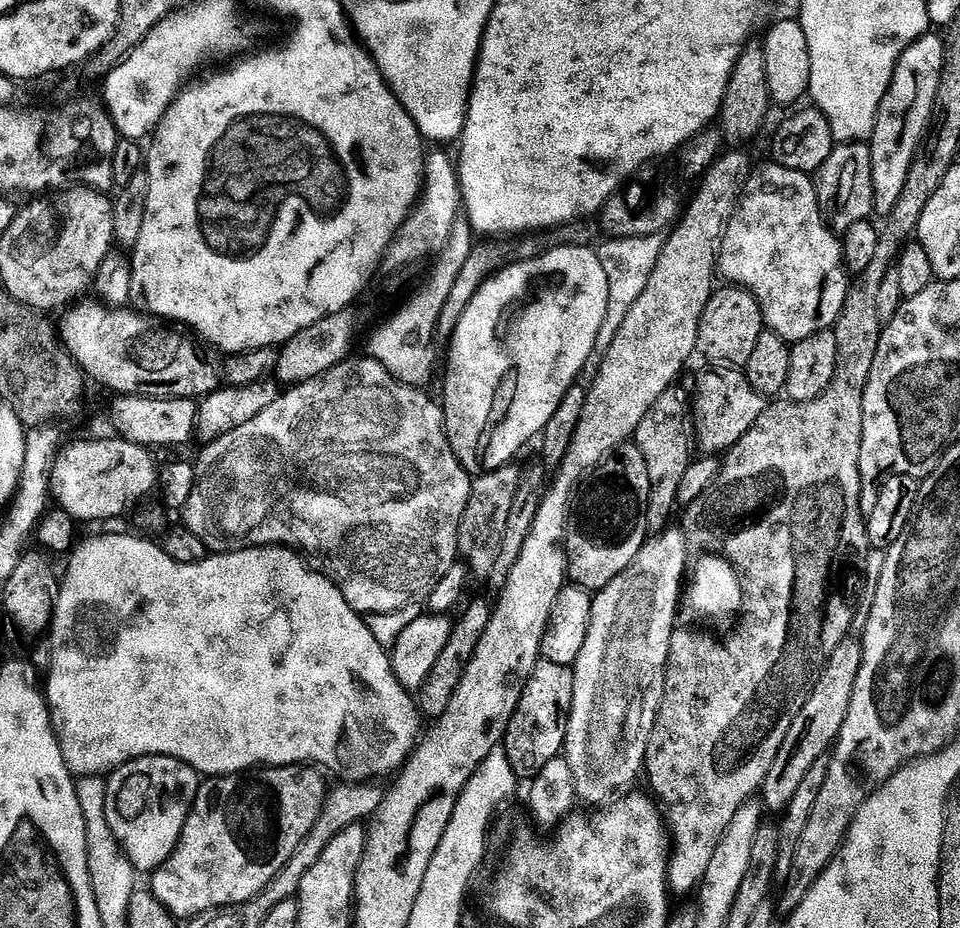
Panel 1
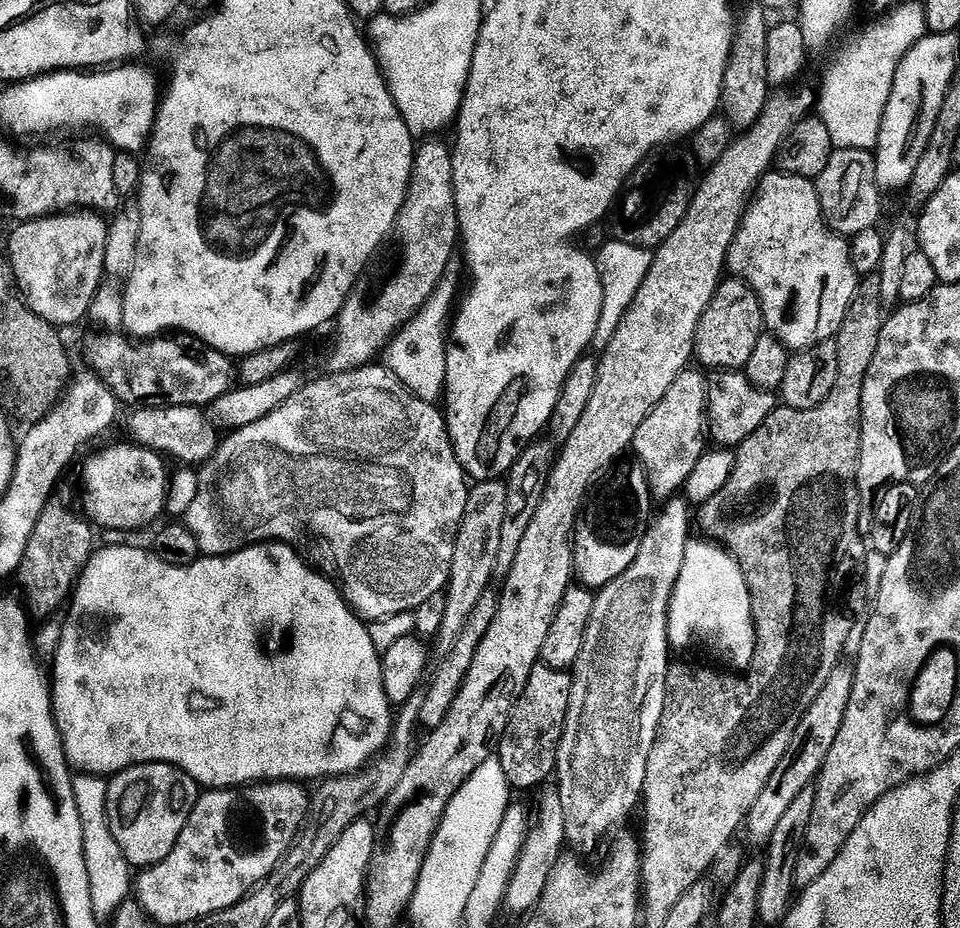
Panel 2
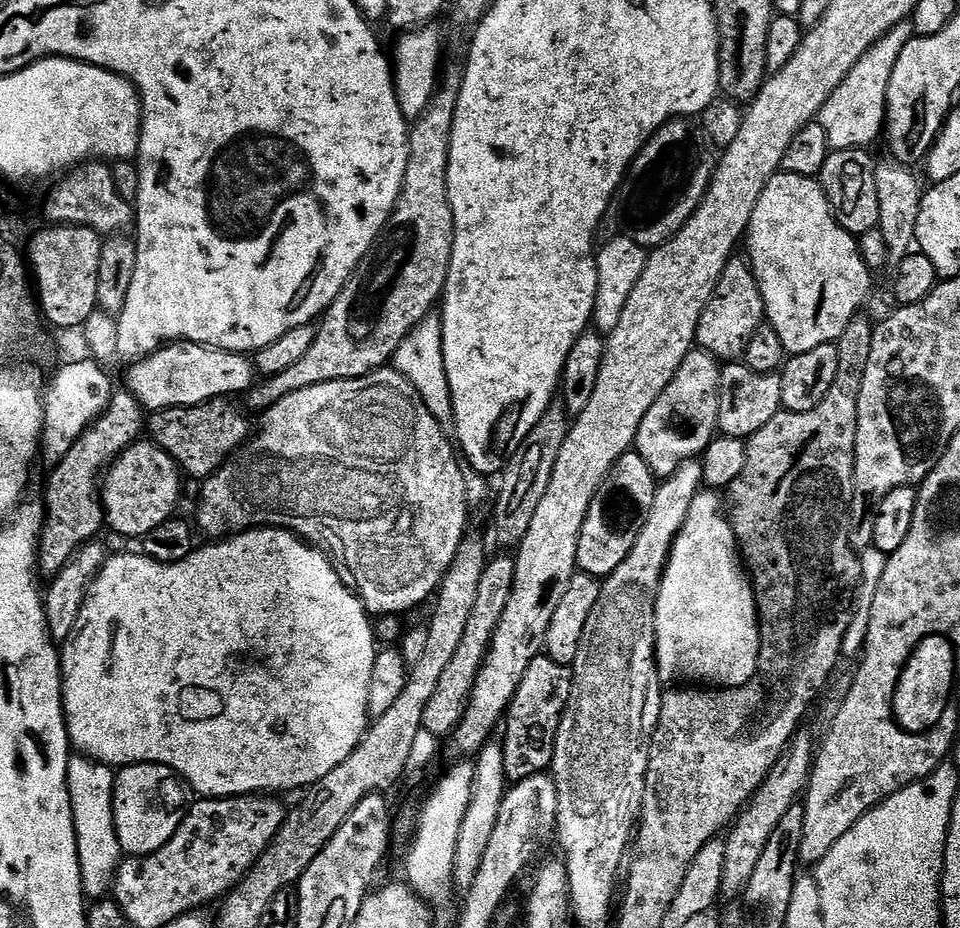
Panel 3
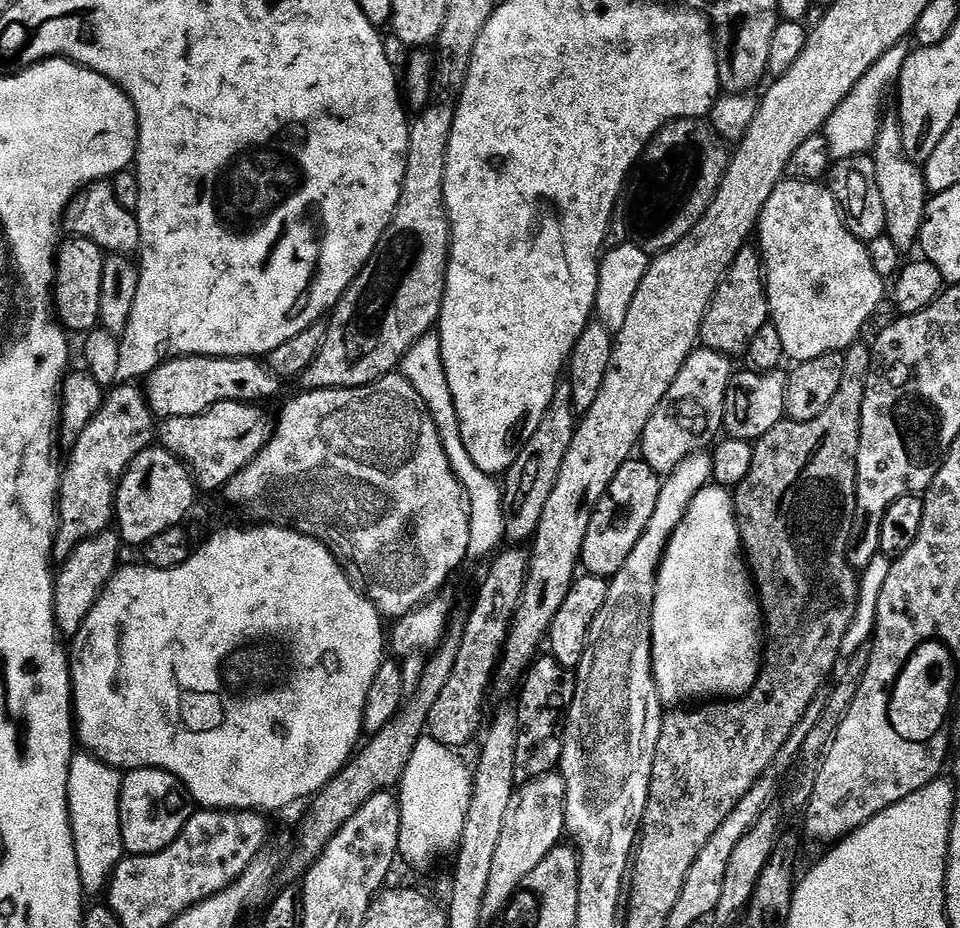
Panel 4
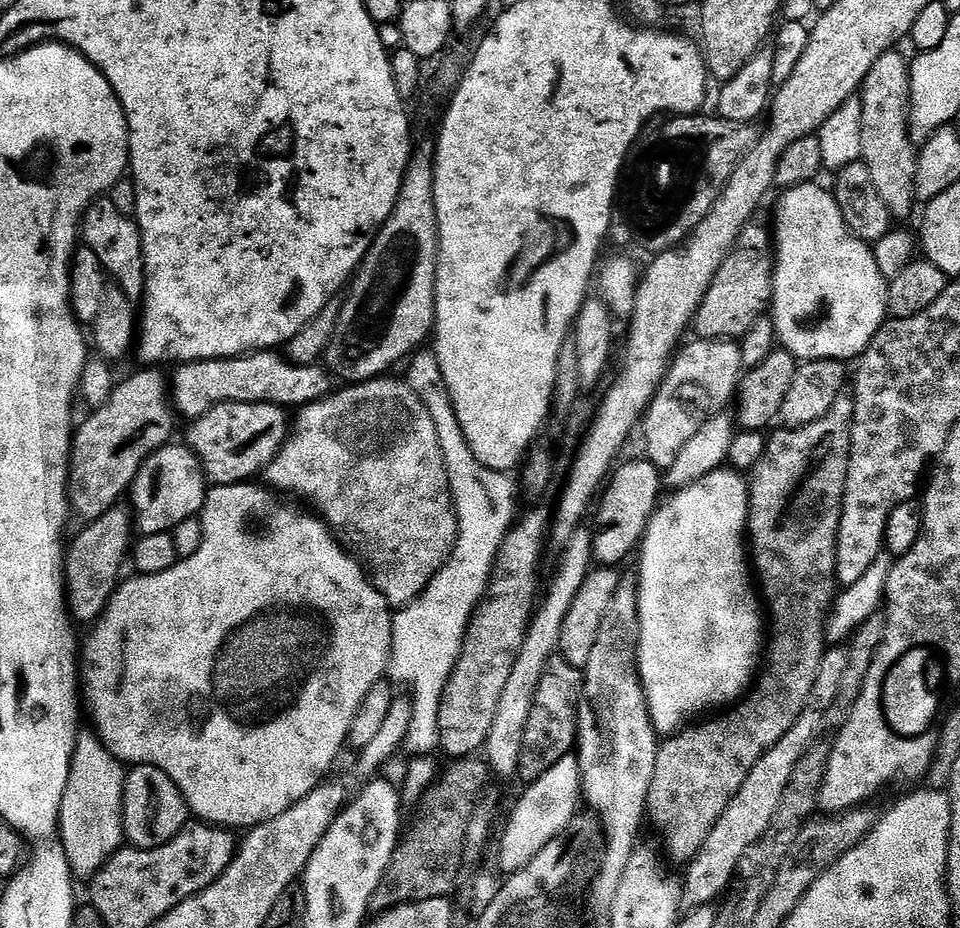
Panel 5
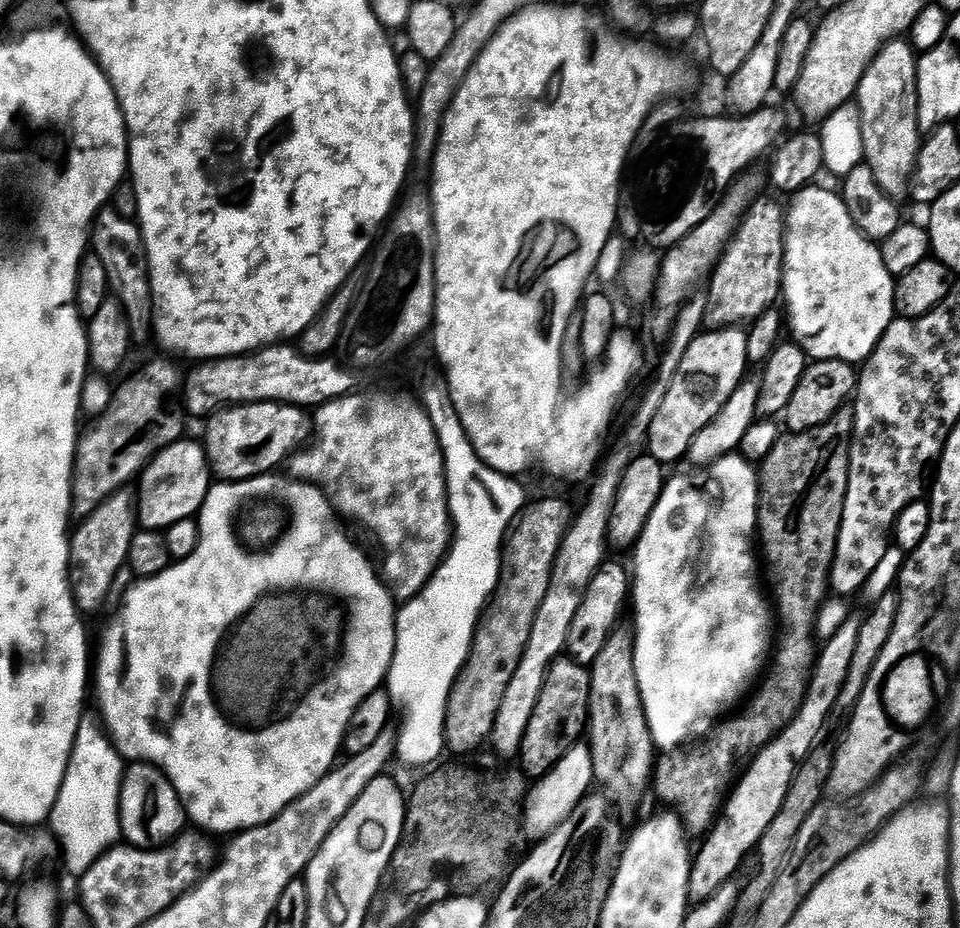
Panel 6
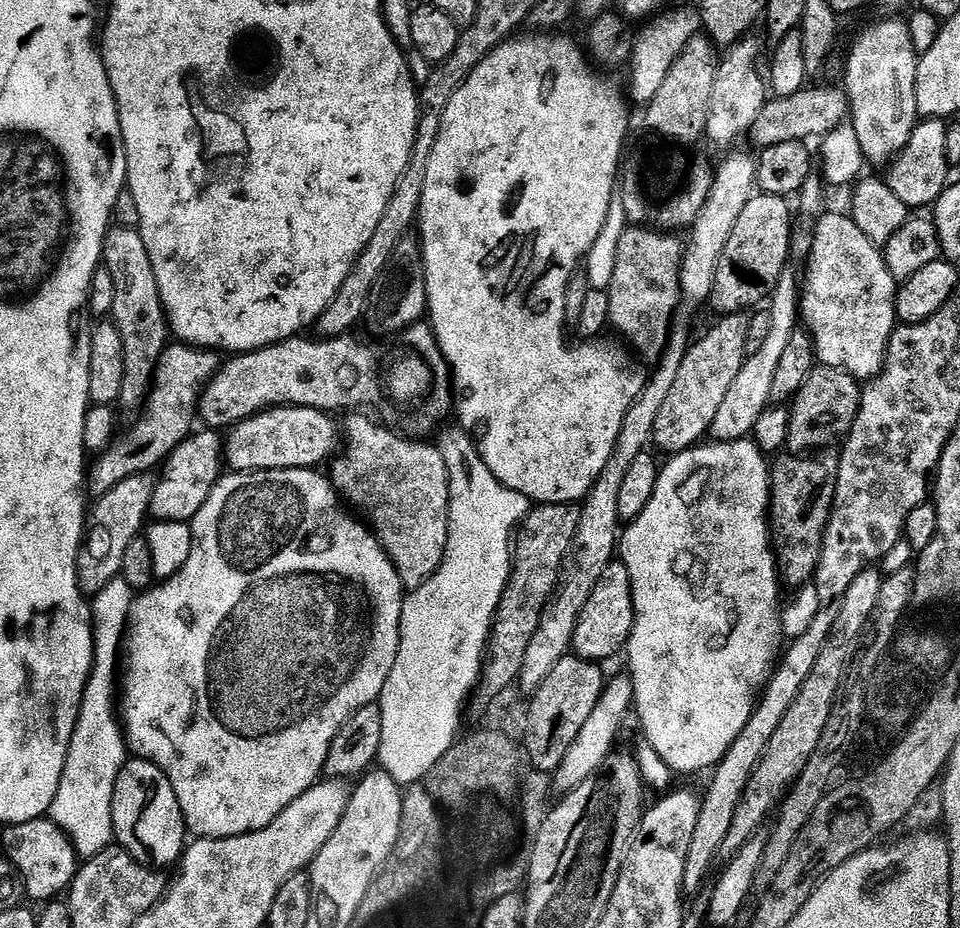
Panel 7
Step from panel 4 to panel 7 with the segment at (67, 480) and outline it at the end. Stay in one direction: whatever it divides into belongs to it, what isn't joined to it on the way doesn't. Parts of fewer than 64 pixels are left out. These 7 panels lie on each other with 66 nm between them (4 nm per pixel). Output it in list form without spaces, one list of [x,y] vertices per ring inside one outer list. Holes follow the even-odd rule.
[[[183,342],[173,343],[166,349],[159,367],[156,368],[152,391],[142,409],[144,417],[129,430],[128,436],[120,436],[95,457],[96,465],[93,468],[91,465],[86,476],[87,491],[91,495],[93,492],[93,497],[99,498],[114,490],[114,486],[118,486],[118,482],[128,476],[159,469],[172,455],[173,450],[193,435],[197,427],[195,424],[198,424],[200,397],[221,368],[221,357],[215,351],[193,348]]]

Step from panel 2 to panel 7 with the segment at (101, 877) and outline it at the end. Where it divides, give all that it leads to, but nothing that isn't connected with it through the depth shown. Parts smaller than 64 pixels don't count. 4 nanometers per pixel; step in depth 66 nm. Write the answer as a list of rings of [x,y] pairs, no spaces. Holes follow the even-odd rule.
[[[117,578],[91,601],[90,607],[92,637],[96,643],[92,655],[92,672],[84,687],[62,782],[58,786],[58,794],[50,813],[50,819],[71,838],[76,847],[76,855],[81,858],[102,854],[114,844],[112,803],[118,774],[126,763],[126,737],[118,719],[118,669],[122,664],[122,645],[125,643],[134,609],[132,587],[124,579]]]

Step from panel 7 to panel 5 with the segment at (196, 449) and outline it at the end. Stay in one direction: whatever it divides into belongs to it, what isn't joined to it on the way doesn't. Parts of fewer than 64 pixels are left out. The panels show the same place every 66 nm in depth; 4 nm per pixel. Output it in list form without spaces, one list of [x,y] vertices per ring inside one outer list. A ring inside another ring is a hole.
[[[169,442],[147,456],[138,474],[132,479],[130,508],[134,513],[135,531],[140,536],[172,532],[182,522],[201,515],[206,495],[204,469],[191,448],[176,443]]]

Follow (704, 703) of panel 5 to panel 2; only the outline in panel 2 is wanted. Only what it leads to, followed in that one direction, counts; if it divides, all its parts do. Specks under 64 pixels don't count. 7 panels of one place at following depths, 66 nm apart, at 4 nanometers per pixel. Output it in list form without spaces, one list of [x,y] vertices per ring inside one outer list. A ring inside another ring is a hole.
[[[689,539],[668,607],[668,642],[673,649],[705,644],[734,667],[747,670],[756,657],[756,623],[752,617],[748,579],[735,556],[727,547],[717,544]]]

